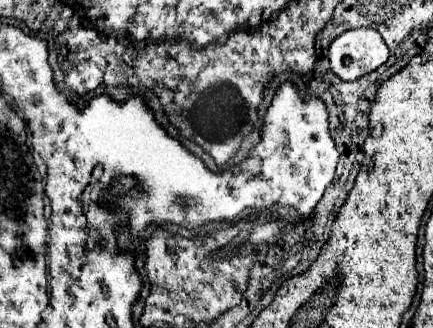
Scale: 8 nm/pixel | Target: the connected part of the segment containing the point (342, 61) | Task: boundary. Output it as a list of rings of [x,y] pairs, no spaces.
[[[350,29],[330,45],[332,71],[344,81],[356,81],[388,61],[388,45],[376,29]]]

